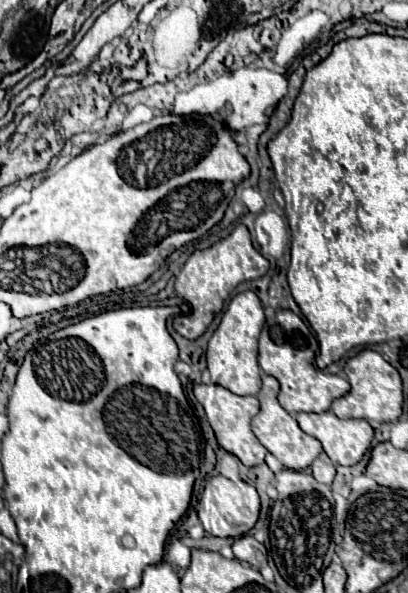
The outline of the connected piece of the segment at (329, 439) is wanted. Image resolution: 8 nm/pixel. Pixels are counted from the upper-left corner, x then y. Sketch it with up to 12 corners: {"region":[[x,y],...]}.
{"region":[[332,411],[298,413],[300,429],[316,437],[338,465],[356,465],[372,445],[364,419]]}

